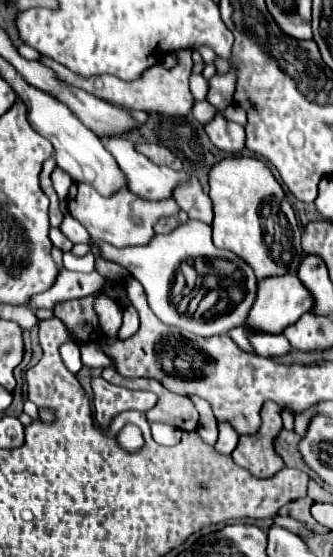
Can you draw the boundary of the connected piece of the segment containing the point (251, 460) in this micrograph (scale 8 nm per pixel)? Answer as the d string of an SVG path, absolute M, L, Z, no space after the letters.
M266 403L262 409L262 427L256 435L242 435L232 459L236 465L248 469L258 479L270 479L286 465L280 455L276 455L274 441L282 431L280 409L276 403Z

